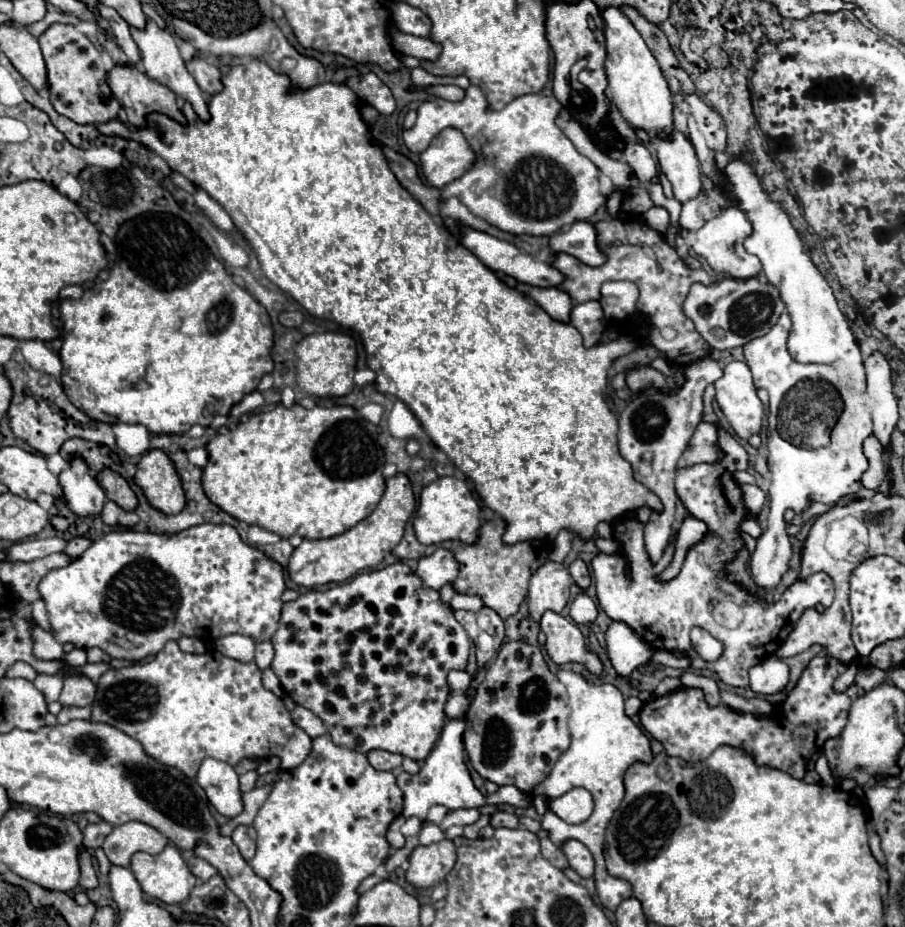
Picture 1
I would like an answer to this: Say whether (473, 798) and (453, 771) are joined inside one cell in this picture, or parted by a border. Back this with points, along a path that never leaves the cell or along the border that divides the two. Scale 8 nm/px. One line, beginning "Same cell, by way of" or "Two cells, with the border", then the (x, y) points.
Same cell, by way of (465, 785)

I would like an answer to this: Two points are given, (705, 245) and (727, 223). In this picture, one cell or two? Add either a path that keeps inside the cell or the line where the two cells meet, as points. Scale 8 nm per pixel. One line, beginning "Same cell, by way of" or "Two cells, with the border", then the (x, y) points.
Same cell, by way of (717, 236)

